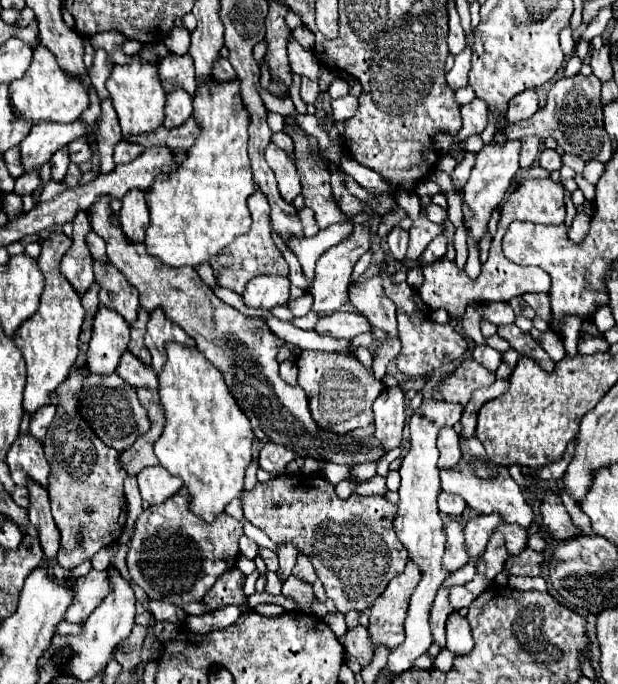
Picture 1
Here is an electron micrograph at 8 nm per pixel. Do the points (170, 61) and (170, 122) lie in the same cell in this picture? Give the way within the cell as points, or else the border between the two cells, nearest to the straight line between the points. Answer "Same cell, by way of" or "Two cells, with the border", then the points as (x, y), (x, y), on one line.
Two cells, with the border (166, 92), (170, 92), (174, 89), (183, 89), (186, 90), (193, 97)

